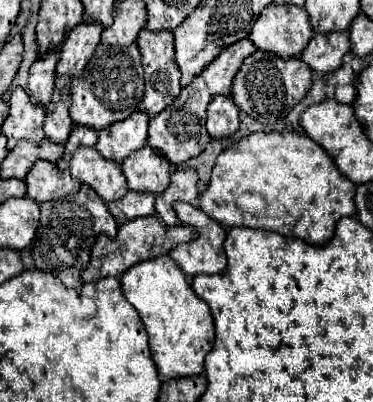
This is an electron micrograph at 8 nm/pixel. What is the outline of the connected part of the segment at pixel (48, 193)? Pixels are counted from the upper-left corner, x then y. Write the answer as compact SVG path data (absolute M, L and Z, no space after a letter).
M37 160L29 174L25 176L27 194L35 202L43 200L59 200L79 190L77 180L69 174L69 170L59 170L55 164L47 160Z

